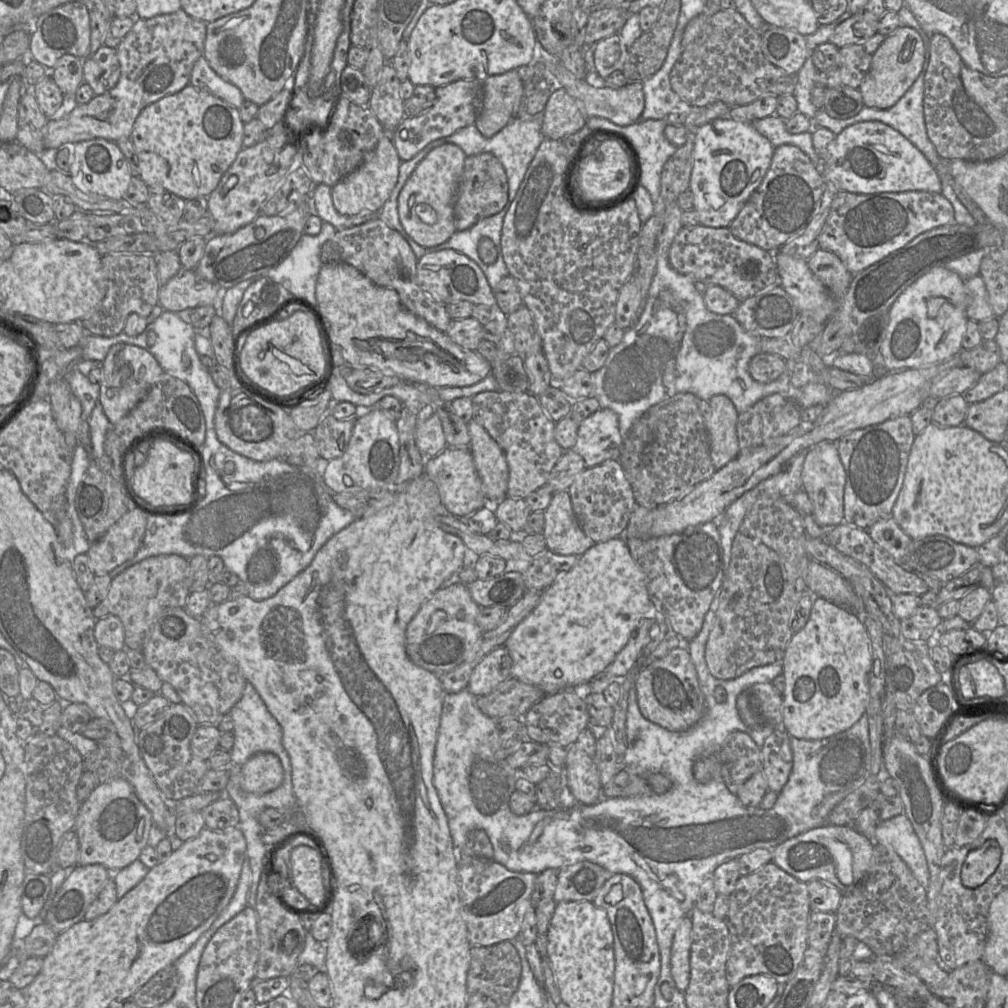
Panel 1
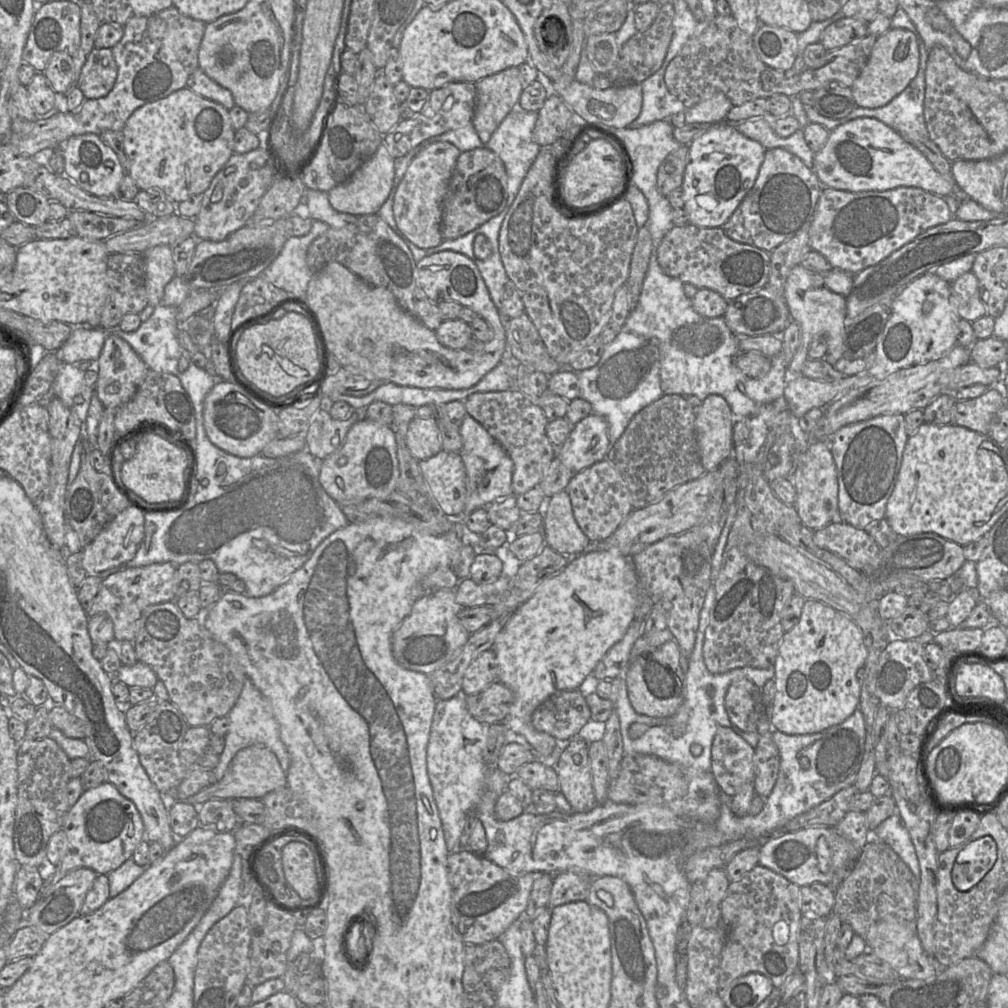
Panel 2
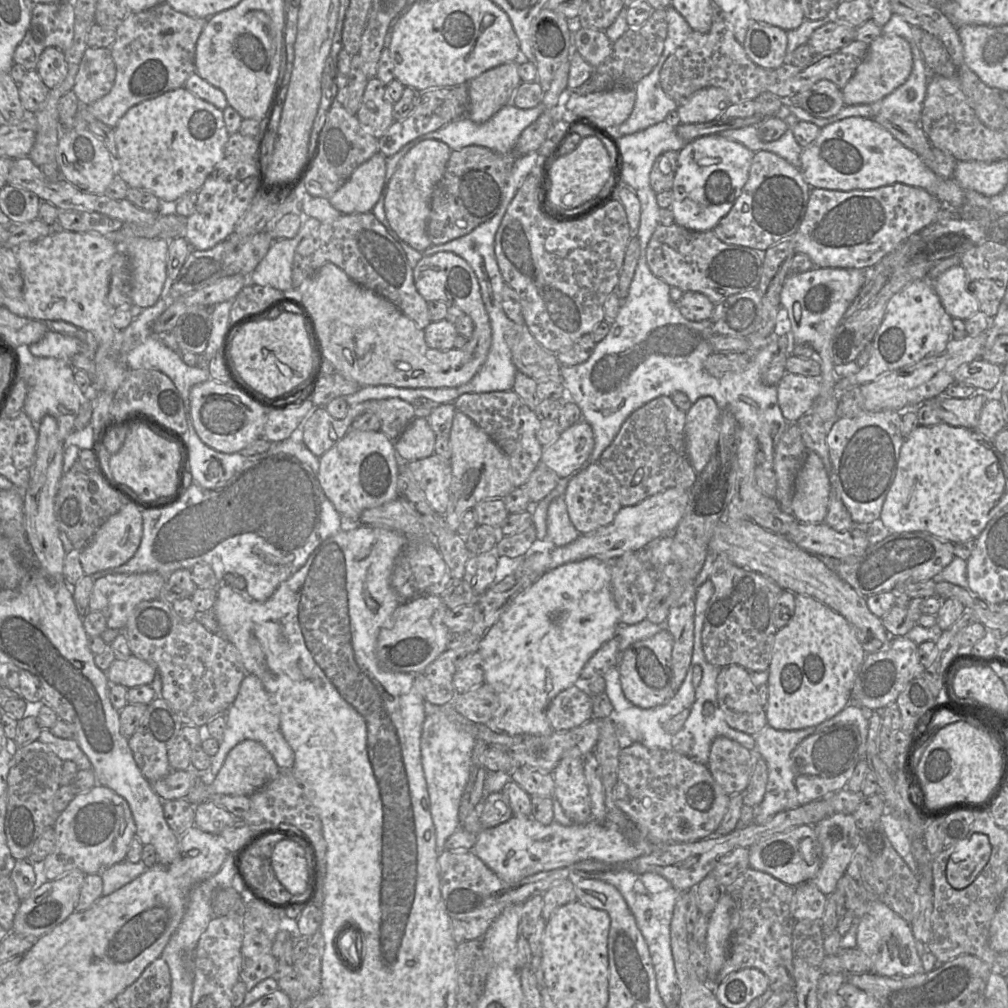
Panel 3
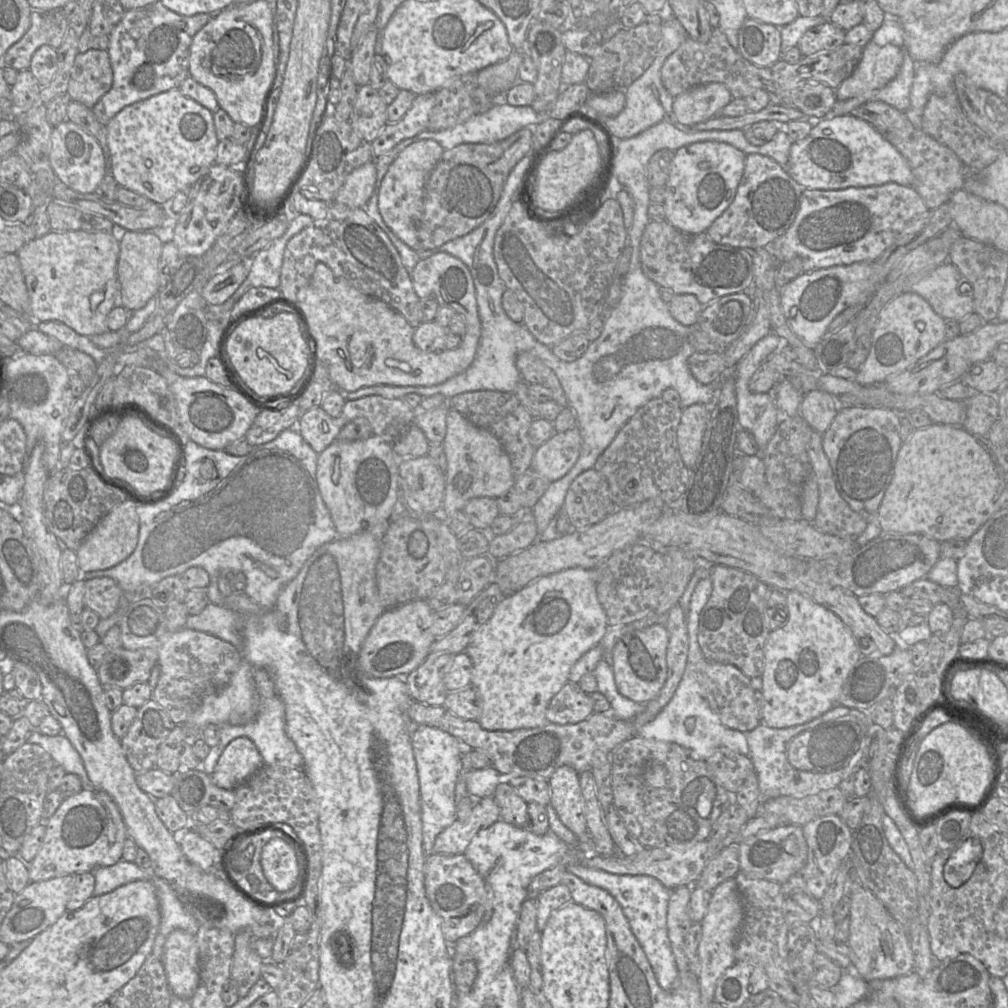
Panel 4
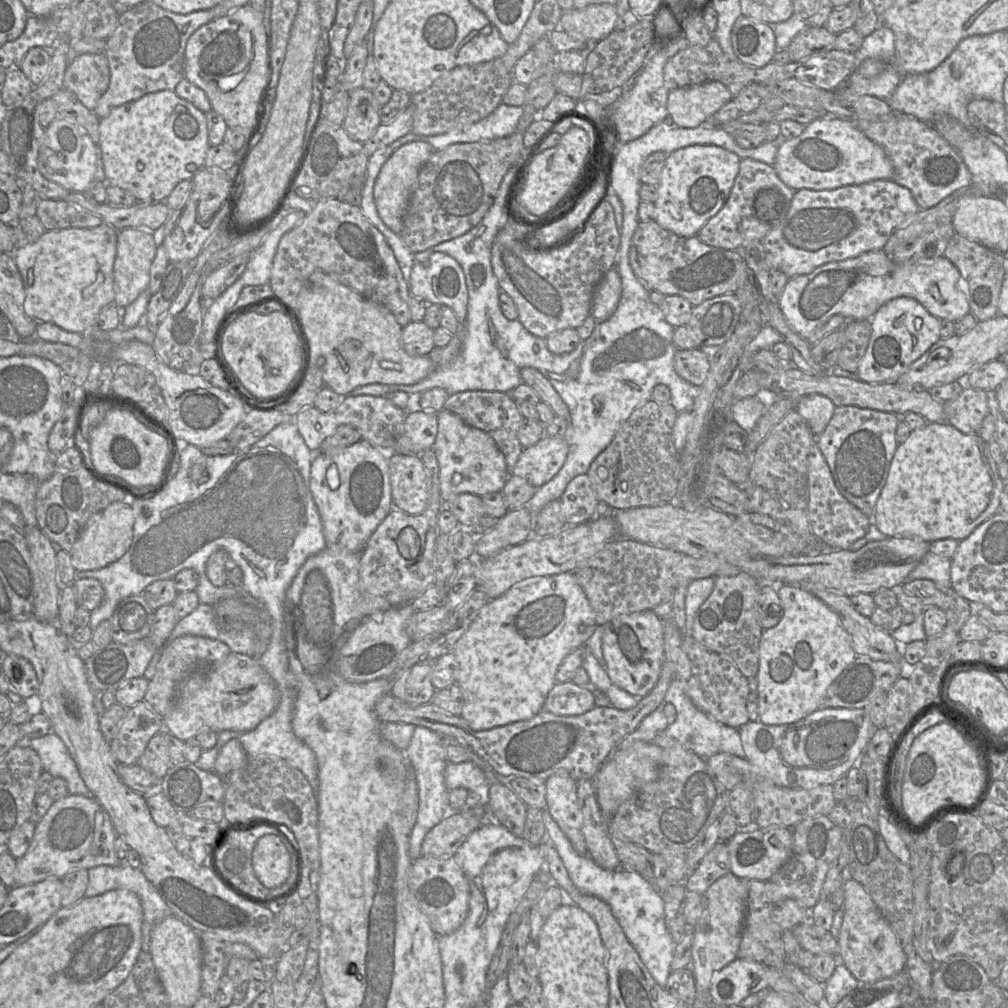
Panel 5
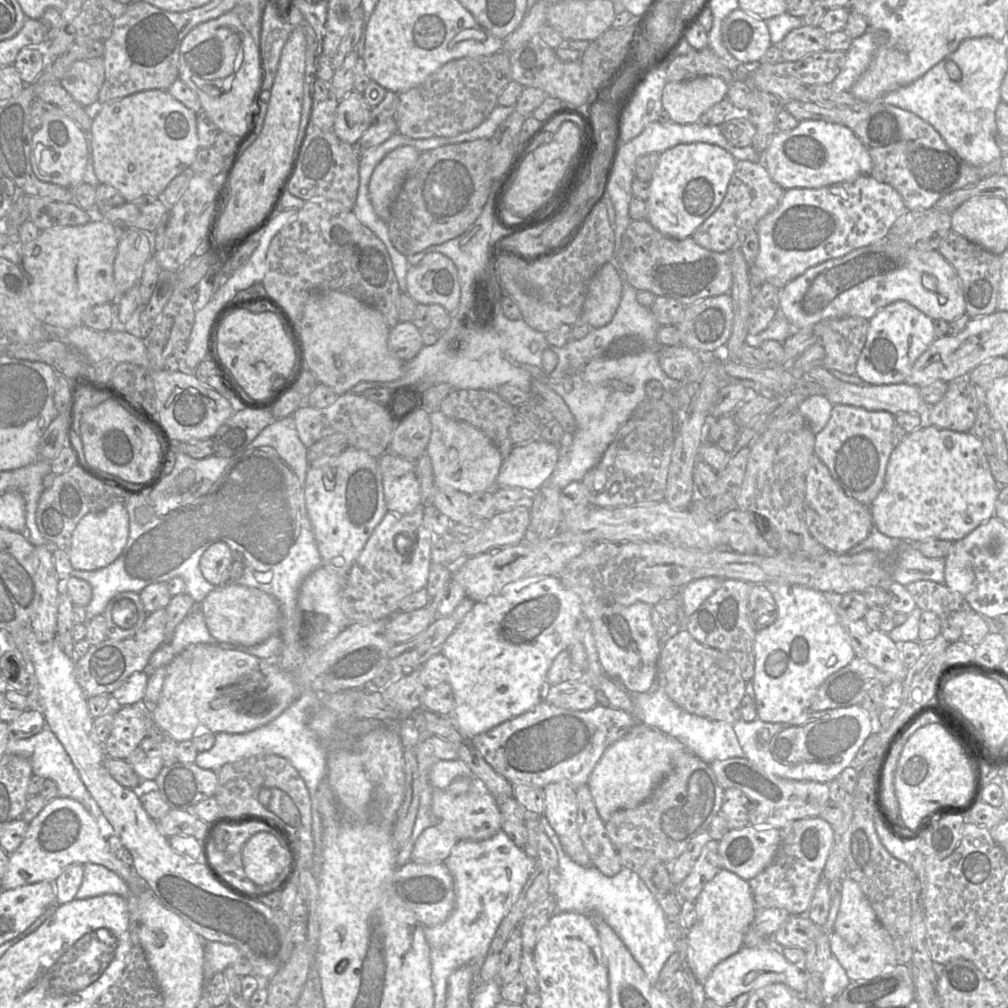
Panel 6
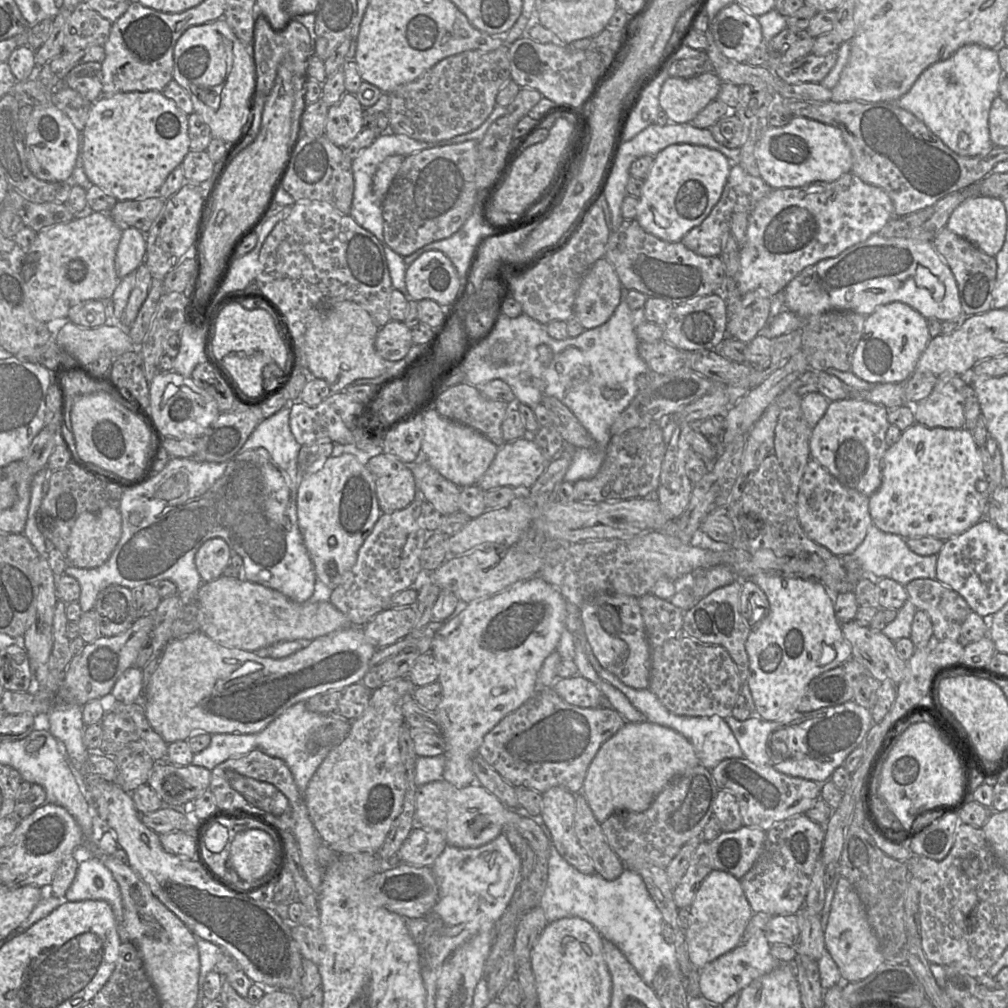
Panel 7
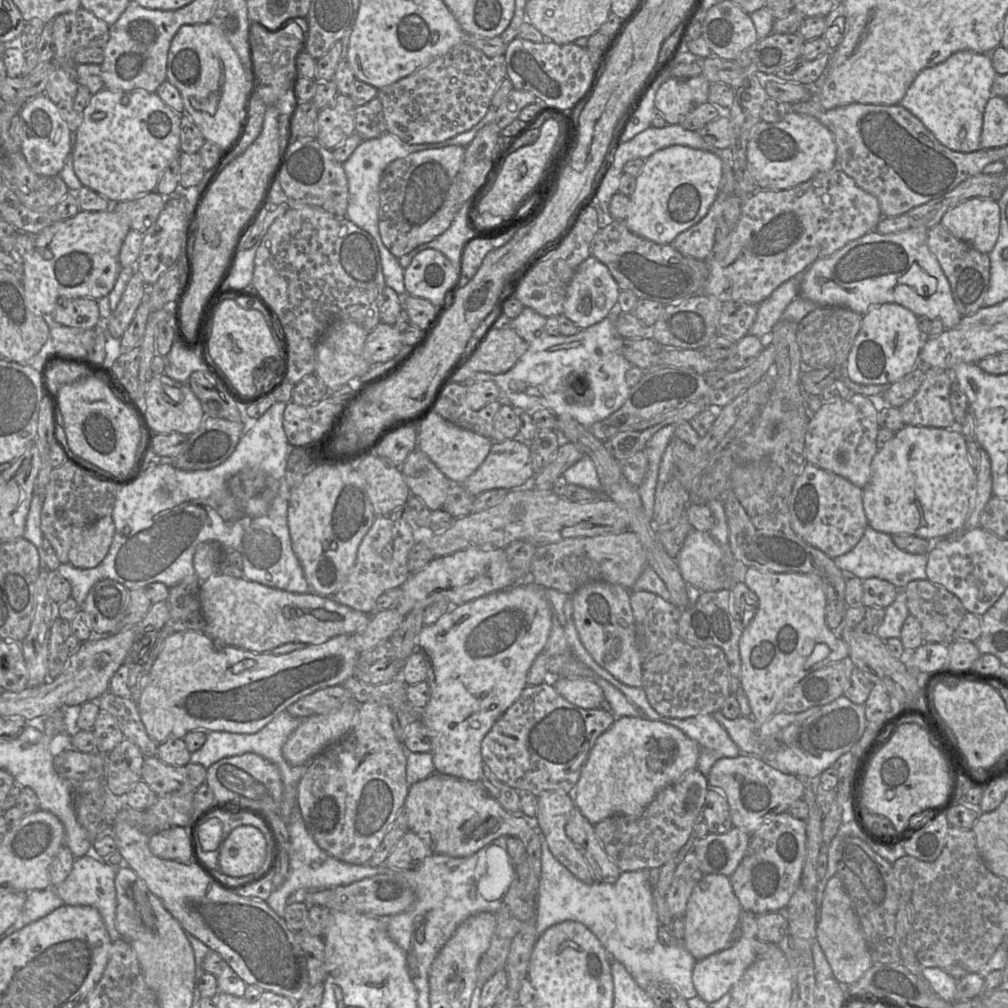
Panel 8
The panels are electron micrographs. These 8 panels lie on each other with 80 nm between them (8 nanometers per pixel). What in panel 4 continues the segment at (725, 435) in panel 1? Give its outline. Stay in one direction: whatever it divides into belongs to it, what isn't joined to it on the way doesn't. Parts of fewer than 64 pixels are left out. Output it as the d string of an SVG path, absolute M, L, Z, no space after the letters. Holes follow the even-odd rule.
M696 403L682 411L677 429L677 446L684 464L692 468L701 452L710 412L706 404Z

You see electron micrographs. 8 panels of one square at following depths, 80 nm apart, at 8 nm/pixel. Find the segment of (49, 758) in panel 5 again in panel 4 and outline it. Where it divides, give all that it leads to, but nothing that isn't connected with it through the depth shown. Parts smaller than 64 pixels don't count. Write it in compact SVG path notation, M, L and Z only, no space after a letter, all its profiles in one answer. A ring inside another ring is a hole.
M33 730L27 743L40 745L51 755L56 765L62 766L66 773L76 774L81 780L83 790L94 789L81 756L64 734L49 736Z

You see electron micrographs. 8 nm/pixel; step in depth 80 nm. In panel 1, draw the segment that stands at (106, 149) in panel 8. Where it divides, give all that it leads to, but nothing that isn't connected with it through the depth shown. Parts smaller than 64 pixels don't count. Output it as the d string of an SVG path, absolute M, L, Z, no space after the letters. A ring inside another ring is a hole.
M188 84L180 91L167 95L158 101L149 104L136 118L129 138L133 143L134 151L138 160L138 176L149 187L149 189L165 189L184 200L191 200L200 196L208 197L215 190L224 173L232 165L237 157L237 154L242 150L243 131L244 123L240 118L238 108L235 108L226 101L210 94L209 92L200 90L191 84Z

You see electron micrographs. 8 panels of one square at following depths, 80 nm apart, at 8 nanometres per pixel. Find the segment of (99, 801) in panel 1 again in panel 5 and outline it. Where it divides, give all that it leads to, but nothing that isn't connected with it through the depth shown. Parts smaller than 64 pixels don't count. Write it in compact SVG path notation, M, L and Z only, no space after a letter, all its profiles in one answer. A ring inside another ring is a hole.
M68 794L55 800L43 818L37 822L26 853L16 859L15 884L16 886L33 884L49 877L62 879L73 870L126 863L125 858L118 858L114 848L117 836L119 835L113 827L109 814L95 798Z

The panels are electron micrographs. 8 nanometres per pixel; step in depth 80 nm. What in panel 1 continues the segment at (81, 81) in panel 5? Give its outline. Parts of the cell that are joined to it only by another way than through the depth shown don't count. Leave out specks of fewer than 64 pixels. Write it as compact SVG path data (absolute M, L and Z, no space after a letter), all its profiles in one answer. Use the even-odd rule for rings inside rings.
M102 45L87 57L84 60L83 77L95 95L101 95L112 89L120 78L116 49Z

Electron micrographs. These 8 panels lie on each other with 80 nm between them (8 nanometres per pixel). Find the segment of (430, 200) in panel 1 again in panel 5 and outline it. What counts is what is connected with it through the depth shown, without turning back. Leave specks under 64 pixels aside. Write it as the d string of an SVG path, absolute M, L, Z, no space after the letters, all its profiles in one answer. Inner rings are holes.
M427 142L407 143L394 151L379 171L373 188L374 203L383 223L396 235L402 231L403 216L416 187L419 171L433 152Z

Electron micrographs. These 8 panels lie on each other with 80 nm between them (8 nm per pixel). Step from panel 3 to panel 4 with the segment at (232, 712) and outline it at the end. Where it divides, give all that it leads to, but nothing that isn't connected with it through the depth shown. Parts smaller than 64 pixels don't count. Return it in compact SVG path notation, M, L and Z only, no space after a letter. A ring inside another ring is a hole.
M251 666L251 668L258 694L257 714L252 721L243 725L232 725L228 723L220 725L220 741L215 747L211 748L209 754L202 761L202 772L208 775L212 774L218 758L228 743L238 737L247 737L253 741L263 758L264 764L303 768L303 757L285 731L285 706L276 690L273 680L263 668L257 666Z

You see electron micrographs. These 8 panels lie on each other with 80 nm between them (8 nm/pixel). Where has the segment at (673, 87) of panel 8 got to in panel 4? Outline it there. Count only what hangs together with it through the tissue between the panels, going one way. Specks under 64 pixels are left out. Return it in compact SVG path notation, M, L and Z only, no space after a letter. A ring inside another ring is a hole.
M712 82L695 86L674 97L672 110L680 124L693 127L717 116L732 99L724 84Z

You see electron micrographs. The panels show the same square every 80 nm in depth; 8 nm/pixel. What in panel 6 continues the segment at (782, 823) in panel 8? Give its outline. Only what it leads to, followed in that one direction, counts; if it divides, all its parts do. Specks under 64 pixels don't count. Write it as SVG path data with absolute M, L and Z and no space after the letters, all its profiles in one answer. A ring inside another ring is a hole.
M821 817L790 822L780 829L780 841L771 863L749 880L756 909L782 908L790 915L807 912L833 843L834 828Z

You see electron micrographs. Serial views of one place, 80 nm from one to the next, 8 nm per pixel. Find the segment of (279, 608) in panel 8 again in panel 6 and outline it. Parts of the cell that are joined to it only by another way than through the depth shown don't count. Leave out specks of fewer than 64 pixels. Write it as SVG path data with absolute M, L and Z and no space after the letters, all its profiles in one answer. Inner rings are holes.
M243 584L215 586L200 603L197 604L203 613L206 626L217 643L250 647L257 645L271 636L279 636L280 610L276 600L269 594Z

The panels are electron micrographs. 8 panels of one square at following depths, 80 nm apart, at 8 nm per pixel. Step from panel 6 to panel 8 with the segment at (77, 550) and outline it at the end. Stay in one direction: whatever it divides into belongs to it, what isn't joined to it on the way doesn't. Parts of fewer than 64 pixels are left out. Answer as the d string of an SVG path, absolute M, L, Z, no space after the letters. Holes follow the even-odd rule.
M111 515L77 529L69 550L69 563L77 568L94 568L108 553L114 533L115 525Z

